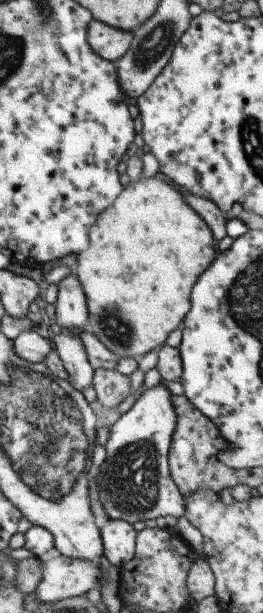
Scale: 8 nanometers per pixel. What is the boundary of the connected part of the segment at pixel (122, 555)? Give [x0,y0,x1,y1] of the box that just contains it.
[101,518,138,570]

